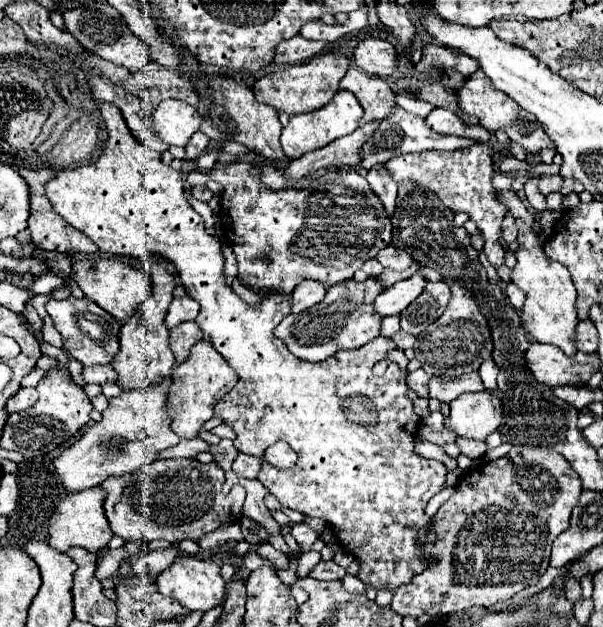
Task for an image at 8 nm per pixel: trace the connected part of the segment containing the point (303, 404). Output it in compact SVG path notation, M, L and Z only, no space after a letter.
M98 101L98 109L102 113L102 119L106 123L106 131L108 131L108 139L104 141L102 145L102 153L100 157L96 157L92 161L92 165L80 165L80 167L74 167L74 169L60 169L56 173L54 179L50 179L46 183L46 195L52 203L52 207L56 209L56 213L60 213L72 227L76 227L78 231L82 231L84 235L88 235L102 253L112 253L112 255L130 255L130 257L142 257L142 259L148 259L150 255L162 255L166 257L168 261L172 261L176 265L176 271L178 275L182 277L182 285L186 287L186 293L196 299L200 303L200 313L196 317L196 323L200 325L200 329L204 331L206 337L210 337L214 349L228 361L228 365L238 373L238 383L236 387L222 397L220 403L216 403L214 407L214 415L220 417L224 421L224 425L232 427L234 433L236 433L236 439L234 439L234 447L240 451L240 453L246 453L246 455L256 455L256 457L262 457L264 451L276 443L276 441L286 441L298 455L298 461L296 461L296 467L290 467L290 469L278 469L274 465L262 465L260 469L260 475L258 475L258 481L274 495L278 497L278 501L282 503L282 507L288 507L288 509L294 509L294 511L300 511L308 517L320 517L324 521L328 521L334 529L336 529L336 537L340 543L344 543L344 549L350 551L358 561L362 561L362 567L358 571L358 577L364 581L364 583L370 583L372 587L376 589L382 589L382 587L388 587L390 591L394 591L398 585L402 583L408 583L412 579L412 575L420 573L426 565L424 561L424 555L422 555L422 543L424 541L432 541L434 537L432 535L426 535L426 529L430 525L430 517L424 515L424 507L426 503L430 501L430 497L434 497L444 481L446 481L446 465L440 463L440 461L432 461L432 459L424 459L420 455L414 453L414 437L416 437L416 429L420 425L420 419L418 415L414 413L412 409L412 401L406 397L406 381L404 381L404 375L400 373L398 365L396 363L390 363L386 367L386 371L382 375L376 375L374 373L374 365L384 361L386 359L386 351L396 347L392 339L386 339L386 337L378 337L370 343L366 343L364 347L358 347L354 351L338 351L334 357L328 357L324 361L318 361L318 363L308 363L308 361L302 361L298 359L296 355L292 355L288 351L288 347L278 339L274 337L274 327L290 313L290 303L286 301L284 295L278 295L278 293L268 293L262 297L262 303L260 307L250 307L248 303L244 303L230 287L226 287L224 283L224 257L222 257L222 249L220 249L220 241L216 237L212 237L210 233L206 233L206 227L204 227L204 219L192 209L192 205L188 203L186 195L184 195L184 185L182 185L182 179L180 179L180 173L174 171L172 167L164 165L162 159L160 159L160 153L156 151L150 151L148 147L144 147L136 137L130 135L128 131L128 125L124 123L124 117L120 115L120 109L112 103L104 103L104 101Z

